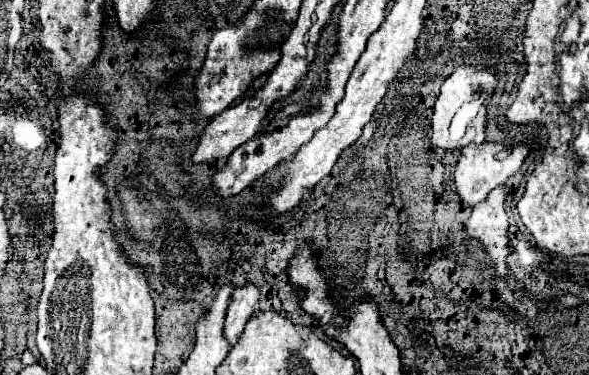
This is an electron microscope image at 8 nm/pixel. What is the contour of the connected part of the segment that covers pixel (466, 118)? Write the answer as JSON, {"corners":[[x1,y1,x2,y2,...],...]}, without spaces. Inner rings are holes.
{"corners":[[460,64,454,72,444,80,442,92,434,104,432,114,432,144,446,150,464,148,470,142,482,142,486,138,486,106,488,98,494,94,498,86,496,70,484,66,470,66]]}

